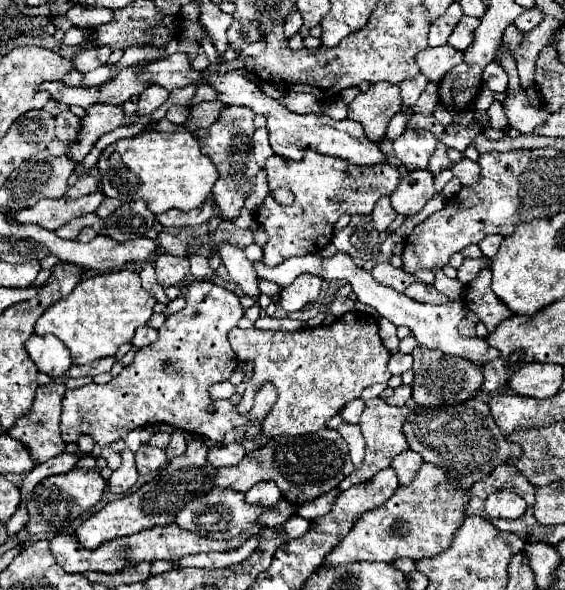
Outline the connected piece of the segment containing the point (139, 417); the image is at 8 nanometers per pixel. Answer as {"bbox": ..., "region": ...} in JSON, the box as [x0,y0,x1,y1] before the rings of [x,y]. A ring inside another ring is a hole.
{"bbox":[60,280,248,470],"region":[[[194,280],[186,294],[186,306],[166,318],[158,330],[158,340],[138,350],[134,362],[120,376],[104,386],[92,382],[66,390],[60,424],[64,442],[74,444],[82,434],[90,434],[94,438],[92,456],[104,458],[110,470],[118,470],[122,462],[120,454],[110,448],[112,442],[126,438],[130,430],[146,424],[170,424],[178,430],[204,436],[214,444],[222,442],[228,430],[248,422],[248,416],[238,414],[230,400],[210,400],[208,394],[212,384],[228,380],[238,366],[228,332],[238,326],[242,316],[244,310],[234,292],[210,280]]]}

